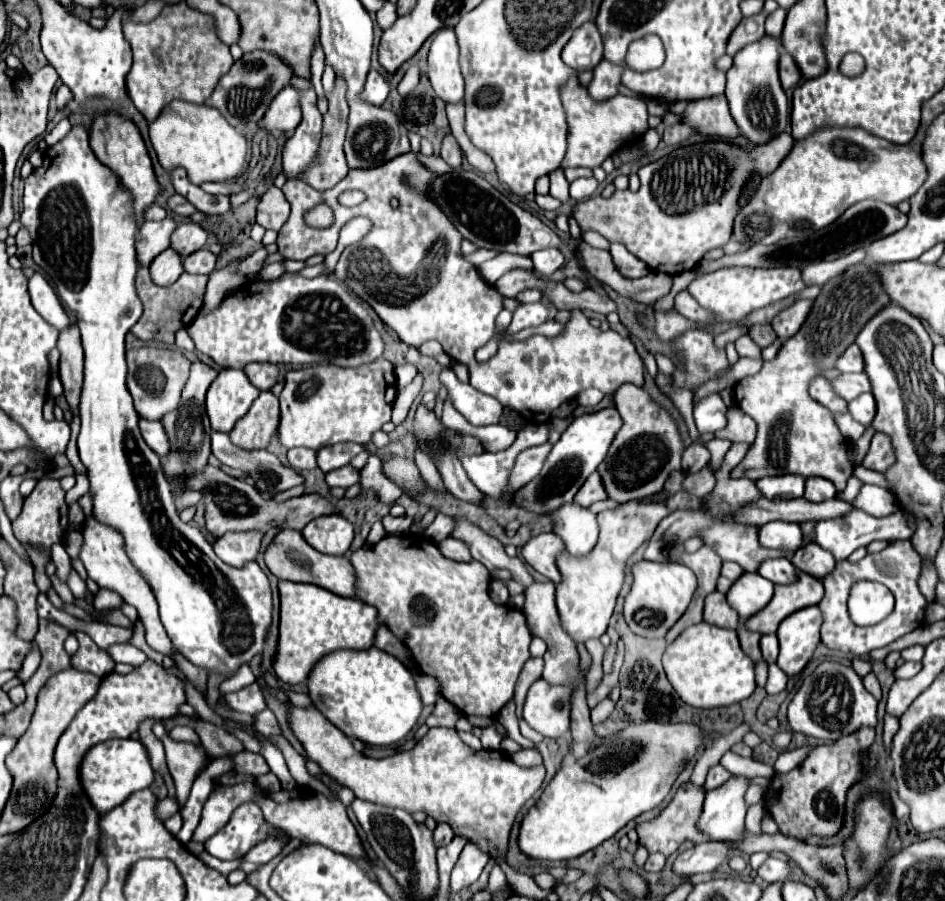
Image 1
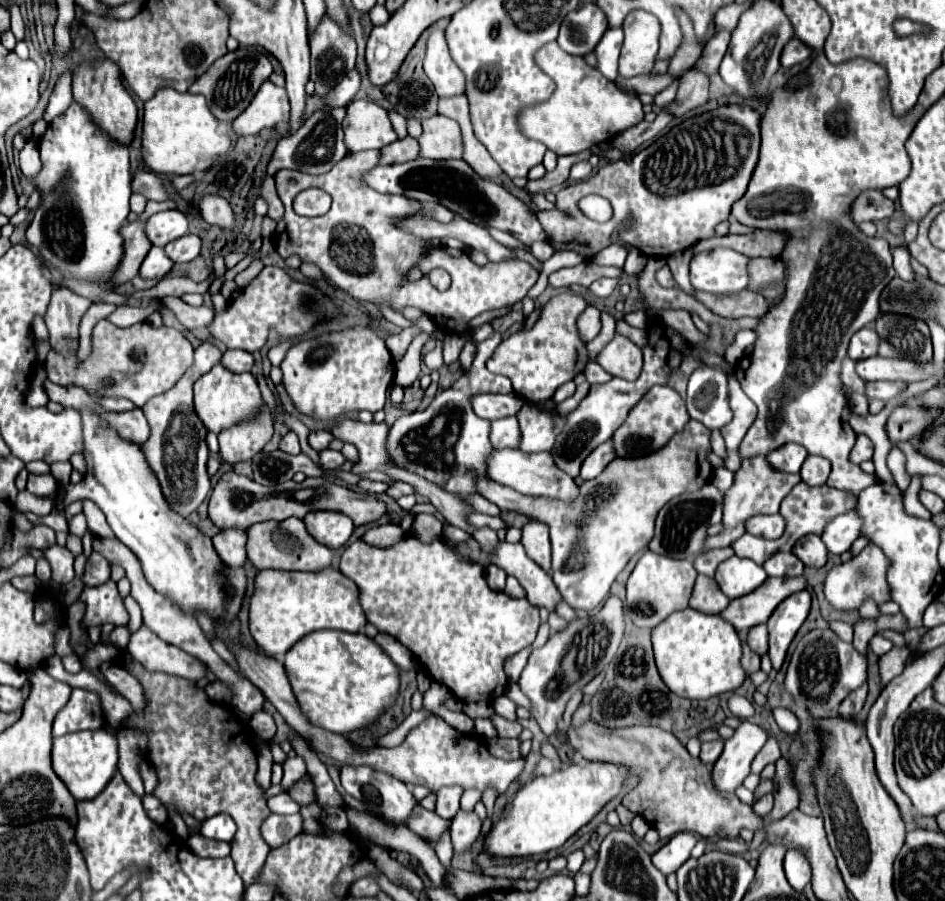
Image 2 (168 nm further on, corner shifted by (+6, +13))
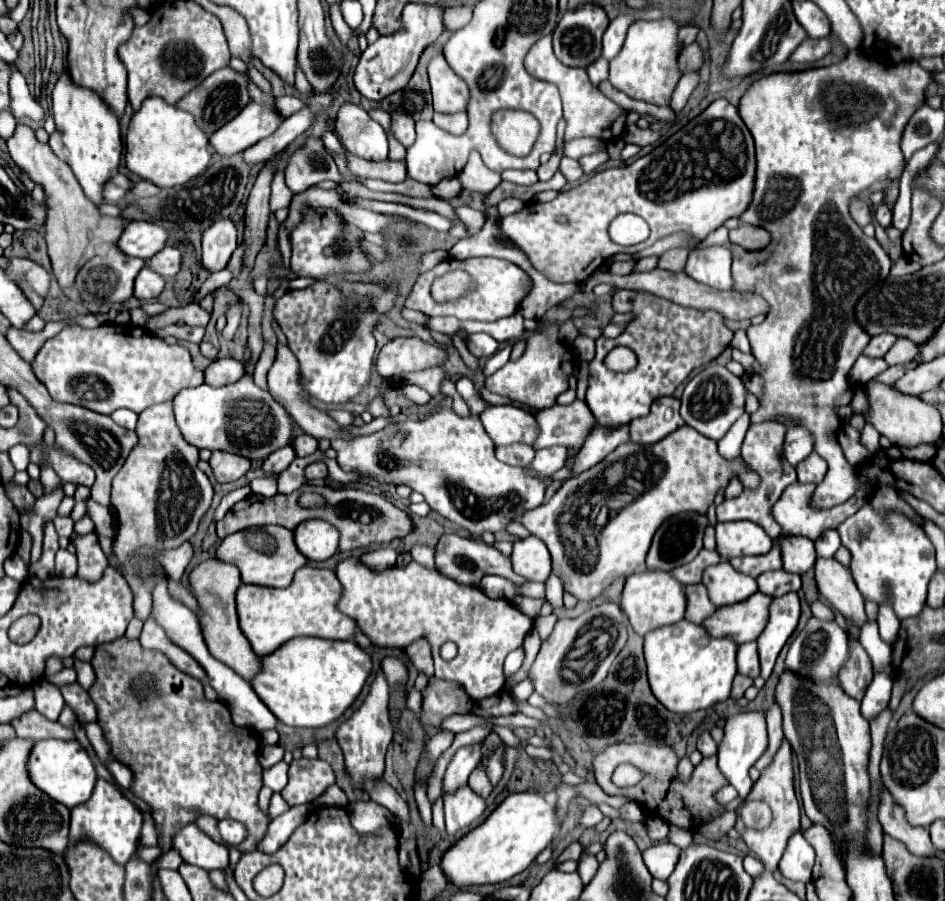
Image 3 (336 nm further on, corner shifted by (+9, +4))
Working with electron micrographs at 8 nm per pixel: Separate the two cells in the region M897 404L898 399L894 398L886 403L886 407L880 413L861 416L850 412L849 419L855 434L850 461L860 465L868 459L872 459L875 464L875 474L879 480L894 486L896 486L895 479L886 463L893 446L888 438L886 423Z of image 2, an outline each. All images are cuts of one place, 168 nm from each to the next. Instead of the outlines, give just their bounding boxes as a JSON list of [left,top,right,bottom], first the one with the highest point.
[[849,399,898,486],[850,434,874,465]]

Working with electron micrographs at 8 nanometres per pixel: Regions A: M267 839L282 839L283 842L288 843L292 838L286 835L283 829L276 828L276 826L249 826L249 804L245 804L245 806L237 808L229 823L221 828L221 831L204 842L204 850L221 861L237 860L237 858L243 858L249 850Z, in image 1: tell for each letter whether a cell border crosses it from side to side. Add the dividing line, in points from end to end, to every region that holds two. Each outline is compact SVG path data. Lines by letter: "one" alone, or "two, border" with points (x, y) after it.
A: one

